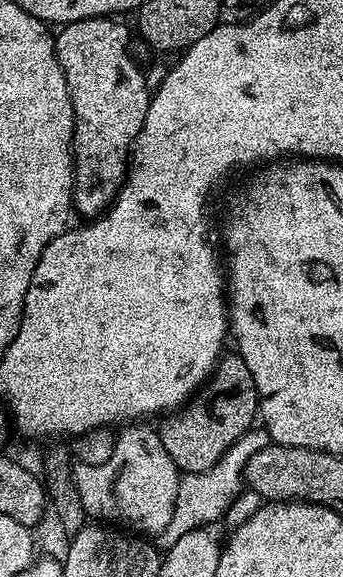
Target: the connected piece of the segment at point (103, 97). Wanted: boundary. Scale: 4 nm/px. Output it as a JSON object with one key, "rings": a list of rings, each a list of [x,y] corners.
{"rings":[[[112,16],[108,17],[92,17],[91,19],[83,19],[82,21],[72,21],[70,25],[62,25],[60,28],[56,30],[55,33],[55,40],[57,42],[57,58],[59,59],[59,67],[63,67],[63,75],[67,79],[67,87],[69,88],[69,94],[71,95],[71,107],[73,108],[73,114],[75,115],[75,127],[73,128],[73,208],[76,210],[76,212],[79,214],[82,213],[82,218],[85,219],[93,219],[96,218],[98,215],[105,212],[106,209],[109,208],[110,205],[112,205],[114,199],[117,197],[118,191],[121,190],[121,186],[124,185],[125,179],[127,176],[127,170],[131,164],[131,150],[133,148],[133,144],[135,143],[135,139],[139,135],[139,131],[143,127],[143,119],[147,119],[147,107],[149,106],[149,98],[151,96],[151,85],[148,85],[147,82],[145,82],[145,73],[143,70],[140,69],[139,66],[137,66],[137,61],[135,58],[132,57],[131,54],[129,54],[129,29],[127,26],[124,25],[124,20],[121,19],[114,19]]]}

